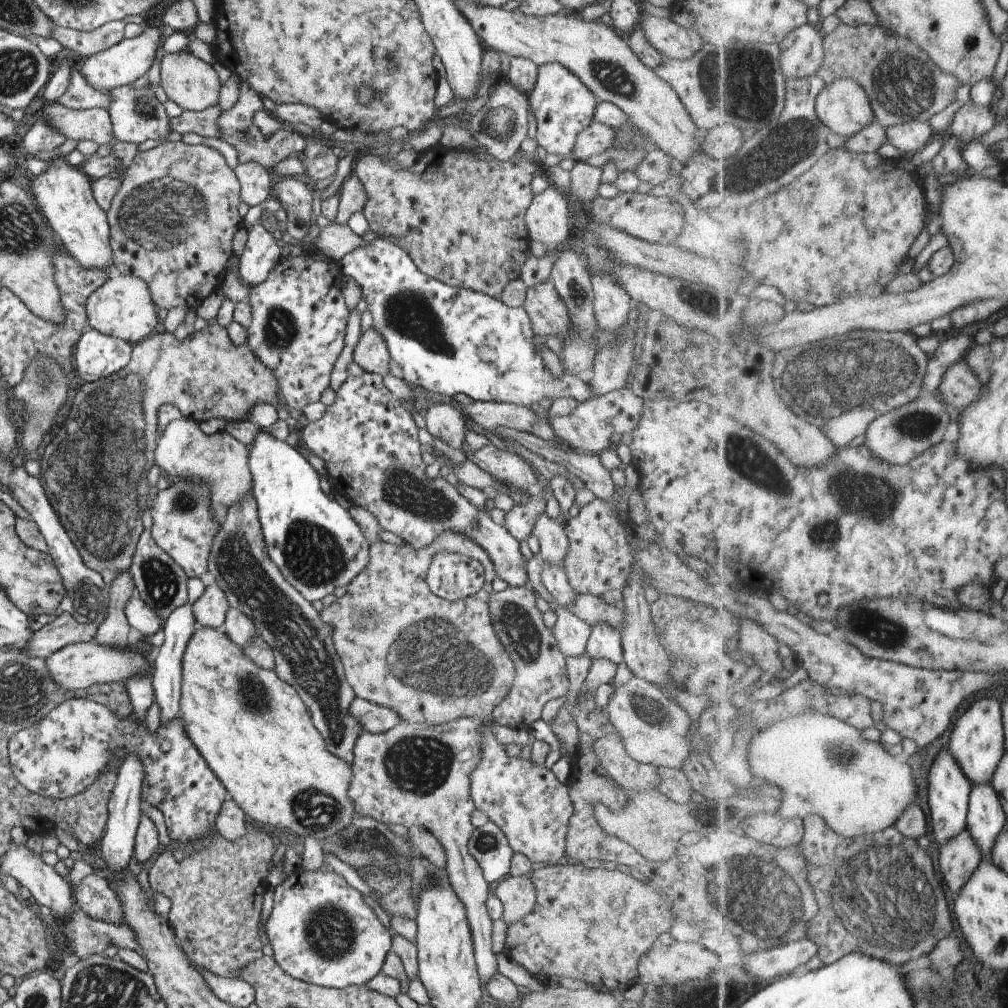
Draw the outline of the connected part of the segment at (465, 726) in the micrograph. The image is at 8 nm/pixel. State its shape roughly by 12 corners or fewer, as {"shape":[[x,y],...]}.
{"shape":[[401,721],[353,745],[355,815],[419,826],[497,973],[489,886],[467,850],[481,722]]}

